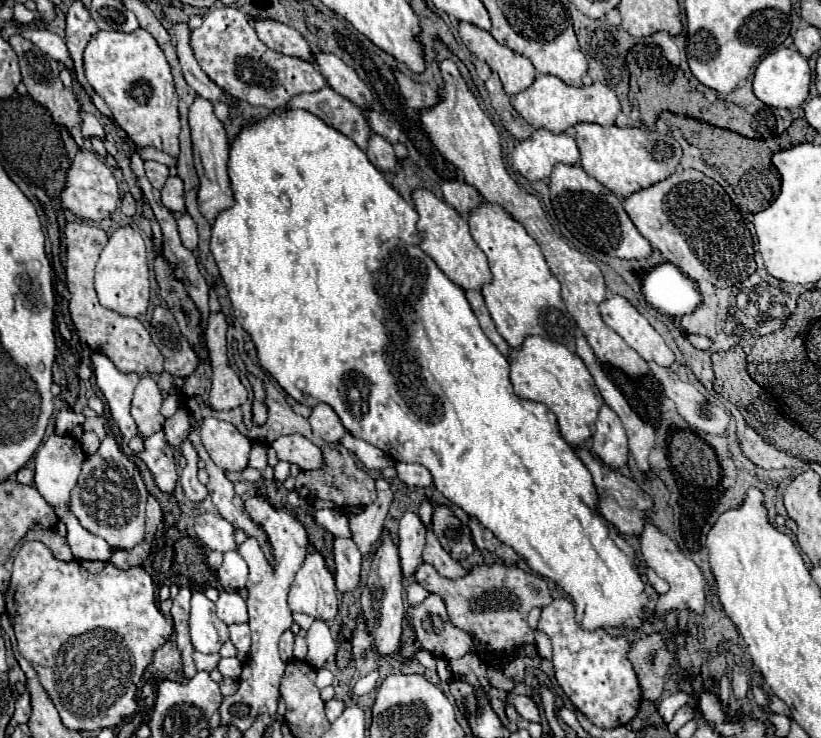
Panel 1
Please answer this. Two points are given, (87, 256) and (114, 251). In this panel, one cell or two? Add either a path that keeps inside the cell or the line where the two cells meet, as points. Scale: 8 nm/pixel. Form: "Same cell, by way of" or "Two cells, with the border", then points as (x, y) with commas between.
Two cells, with the border (108, 237), (107, 245), (101, 252), (94, 275), (94, 287), (99, 304), (123, 316), (141, 319)

